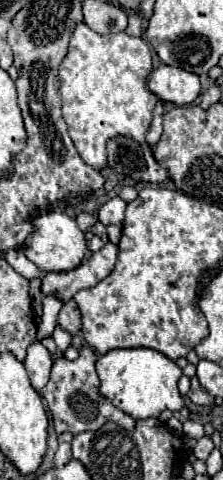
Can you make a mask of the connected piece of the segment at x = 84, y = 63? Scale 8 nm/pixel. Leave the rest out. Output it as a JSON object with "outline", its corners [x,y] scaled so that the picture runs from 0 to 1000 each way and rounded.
{"outline":[[[345,50],[309,88],[309,108],[265,138],[265,171],[274,171],[274,208],[283,208],[283,246],[309,263],[309,283],[399,346],[453,354],[471,338],[471,296],[507,283],[561,279],[614,296],[650,292],[650,279],[677,258],[677,233],[704,217],[704,200],[659,183],[659,158],[686,146],[668,92],[641,79],[578,75],[561,67],[534,71],[435,71],[390,50]]]}

